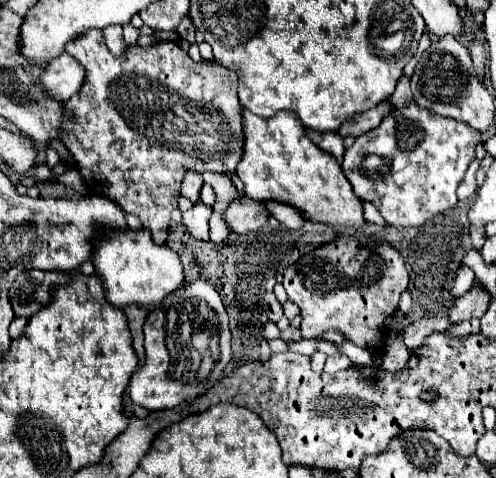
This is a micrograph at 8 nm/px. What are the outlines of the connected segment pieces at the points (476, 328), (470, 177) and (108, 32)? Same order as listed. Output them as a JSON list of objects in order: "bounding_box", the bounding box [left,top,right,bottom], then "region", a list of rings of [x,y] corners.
[{"bounding_box":[446,318,480,337],"region":[[[478,318],[463,321],[460,324],[453,325],[446,330],[447,335],[451,335],[451,337],[465,336],[479,332],[480,332],[480,319]]]},{"bounding_box":[457,159,479,201],"region":[[[475,159],[475,161],[469,165],[469,169],[467,169],[463,181],[461,181],[459,187],[457,187],[457,197],[459,197],[461,201],[471,199],[471,197],[477,195],[477,189],[479,189],[477,183],[475,183],[475,171],[477,171],[477,169],[479,169],[479,161]]]},{"bounding_box":[103,25,127,55],"region":[[[111,25],[111,27],[103,29],[103,37],[105,37],[107,49],[113,55],[121,55],[123,49],[127,49],[127,43],[123,41],[123,35],[121,35],[121,25]]]}]

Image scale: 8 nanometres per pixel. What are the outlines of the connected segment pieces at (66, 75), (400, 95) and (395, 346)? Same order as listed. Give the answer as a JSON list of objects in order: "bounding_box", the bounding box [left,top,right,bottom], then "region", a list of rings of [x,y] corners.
[{"bounding_box":[39,53,83,101],"region":[[[63,53],[59,59],[55,59],[55,63],[49,63],[43,69],[39,83],[49,99],[67,101],[83,85],[83,67],[79,67],[75,59]]]},{"bounding_box":[391,75,413,105],"region":[[[403,75],[399,81],[397,81],[397,87],[391,95],[391,103],[393,105],[407,105],[413,101],[413,95],[411,95],[411,89],[409,89],[409,77]]]},{"bounding_box":[381,333,409,371],"region":[[[401,333],[397,335],[395,341],[389,341],[385,345],[385,351],[383,351],[383,359],[381,359],[381,369],[387,369],[387,371],[401,371],[407,367],[407,361],[409,361],[409,349],[405,347],[403,339],[401,339]]]}]

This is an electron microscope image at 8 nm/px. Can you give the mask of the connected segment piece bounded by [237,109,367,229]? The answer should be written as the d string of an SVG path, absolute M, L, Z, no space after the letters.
M243 111L245 119L245 153L237 167L239 179L245 183L247 197L255 201L279 201L295 207L305 221L331 227L359 229L367 221L363 217L363 201L351 191L351 183L341 171L337 159L313 145L299 117L283 111L273 119L263 119Z

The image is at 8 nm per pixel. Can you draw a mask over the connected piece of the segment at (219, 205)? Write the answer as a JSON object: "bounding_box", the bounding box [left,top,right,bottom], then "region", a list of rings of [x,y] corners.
{"bounding_box":[202,171,237,217],"region":[[[205,171],[202,173],[205,183],[209,183],[217,195],[215,199],[215,205],[213,205],[213,211],[223,215],[225,217],[225,211],[227,211],[227,205],[237,197],[237,189],[235,185],[231,183],[231,179],[227,175],[219,175],[219,173]]]}

